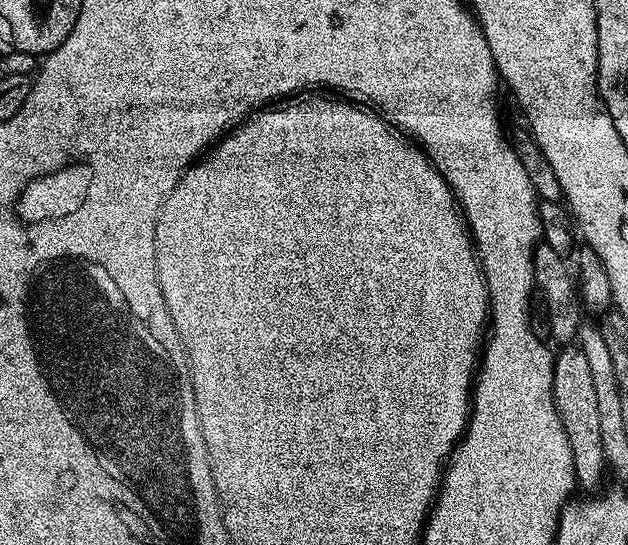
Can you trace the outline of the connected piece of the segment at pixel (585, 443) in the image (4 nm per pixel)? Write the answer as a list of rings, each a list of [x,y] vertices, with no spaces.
[[[565,346],[559,351],[553,362],[552,394],[556,408],[559,410],[560,420],[563,422],[564,432],[567,434],[568,445],[571,446],[576,485],[587,491],[584,493],[593,494],[599,490],[597,488],[603,480],[603,474],[607,472],[595,382],[587,356],[583,354],[580,347]]]

